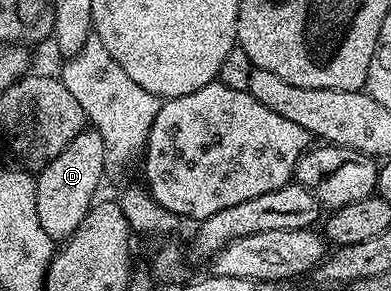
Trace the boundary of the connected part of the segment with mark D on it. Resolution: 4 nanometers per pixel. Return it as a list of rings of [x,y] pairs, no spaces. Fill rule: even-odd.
[[[95,129],[80,131],[78,137],[74,137],[74,141],[70,141],[66,149],[62,149],[62,153],[54,157],[54,161],[50,161],[50,165],[38,172],[35,176],[38,221],[52,240],[69,239],[74,229],[82,225],[82,221],[94,206],[96,190],[103,179],[106,179],[103,143]]]

